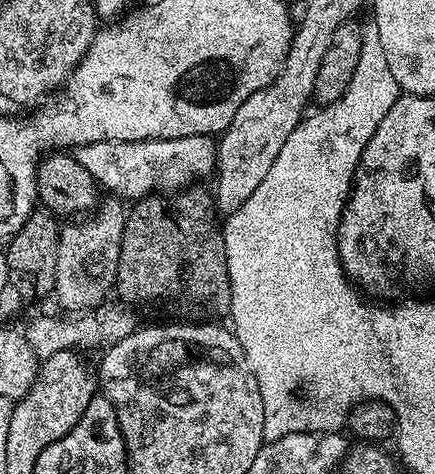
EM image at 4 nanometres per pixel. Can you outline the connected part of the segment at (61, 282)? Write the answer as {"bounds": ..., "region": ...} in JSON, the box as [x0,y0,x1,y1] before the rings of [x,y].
{"bounds":[53,194,128,314],"region":[[[107,194],[82,218],[64,223],[57,242],[57,278],[53,300],[67,314],[98,308],[108,299],[117,278],[117,262],[121,258],[121,234],[125,230],[128,209],[118,196]]]}

